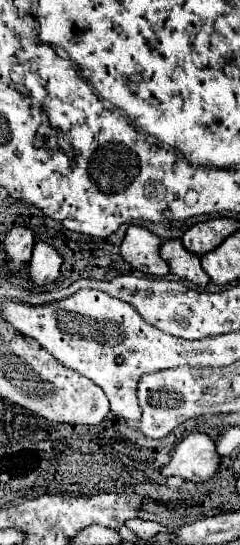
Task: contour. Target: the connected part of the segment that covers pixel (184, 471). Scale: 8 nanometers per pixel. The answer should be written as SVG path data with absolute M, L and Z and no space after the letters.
M189 433L189 435L185 435L185 437L179 441L179 445L175 447L175 451L173 451L173 455L171 455L171 461L169 461L165 467L161 467L161 475L163 475L163 477L179 475L179 477L183 477L183 479L187 479L187 481L203 483L203 481L207 481L207 479L217 471L219 461L221 461L221 457L219 457L219 453L215 451L215 443L213 443L205 433Z

